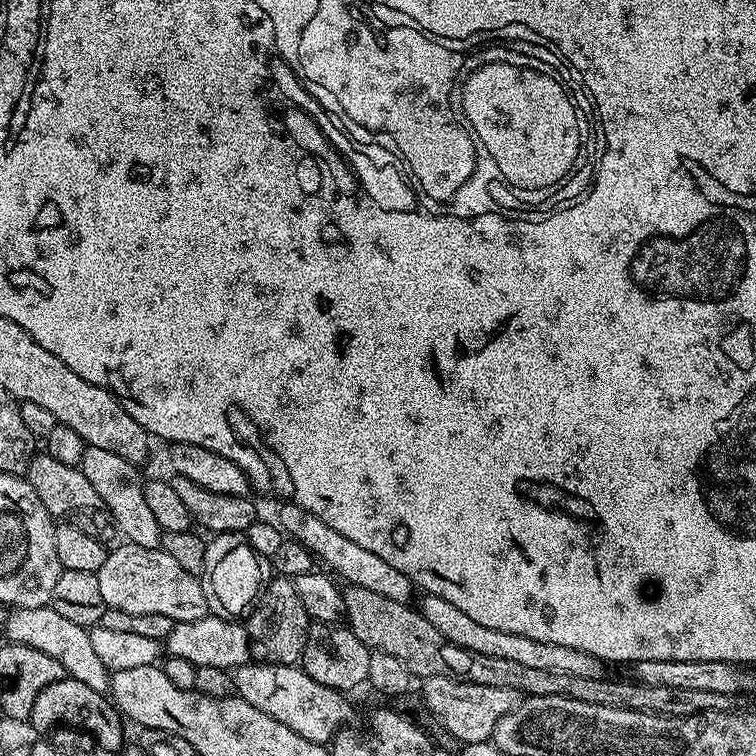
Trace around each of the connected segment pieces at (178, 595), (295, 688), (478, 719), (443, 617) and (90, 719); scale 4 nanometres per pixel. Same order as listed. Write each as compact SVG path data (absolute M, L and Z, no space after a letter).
M121 543L109 551L106 562L102 562L95 574L105 605L114 610L126 610L126 614L166 614L166 618L173 622L197 620L209 615L206 594L202 594L199 579L182 570L182 566L178 566L178 562L174 562L174 558L170 558L170 554L166 554L163 547L143 548L137 544Z
M249 662L243 664L241 668L235 669L234 679L236 682L235 695L239 696L241 700L250 702L250 706L254 706L254 710L262 710L262 714L270 714L270 718L274 718L274 722L282 722L282 726L290 726L290 730L294 730L294 734L302 734L302 738L315 744L327 745L331 742L336 733L347 725L344 723L347 722L348 715L352 712L351 706L344 701L345 693L314 682L314 678L310 678L310 674L306 674L303 667L294 664Z
M435 676L423 681L424 704L432 711L432 716L461 745L491 741L493 732L500 725L501 718L515 708L517 693L498 690L494 686L467 684L461 680L451 680L445 676Z
M427 594L421 597L418 611L424 615L426 622L430 622L430 626L434 626L434 630L438 630L442 638L466 650L474 650L474 654L487 654L489 658L507 658L520 663L521 666L551 670L554 674L574 674L578 678L594 678L601 675L602 661L582 650L570 650L570 646L554 646L554 642L534 642L534 638L522 638L522 634L506 634L502 630L490 630L490 626L474 622L474 618L458 610L458 606L446 602L446 598Z
M65 678L54 682L54 686L46 686L46 690L38 694L38 698L34 701L30 724L40 732L48 732L55 724L60 723L69 724L72 728L85 728L108 752L119 753L125 747L125 721L116 711L116 705L105 693L90 690L86 682Z

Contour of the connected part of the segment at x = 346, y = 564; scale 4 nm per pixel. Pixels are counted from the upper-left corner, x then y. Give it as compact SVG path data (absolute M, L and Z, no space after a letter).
M284 502L279 506L281 508L278 524L285 537L298 541L319 563L321 560L325 564L321 565L333 577L339 578L345 585L362 586L362 590L374 590L374 594L394 598L394 602L407 604L413 599L411 597L412 592L414 593L413 582L410 578L406 578L406 574L402 574L402 570L390 566L390 562L378 558L378 554L373 554L371 550L358 546L358 542L350 542L350 538L338 534L338 530L334 530L334 526L326 526L326 522L318 518L318 514L310 514L310 510L302 510L302 506L291 502Z

